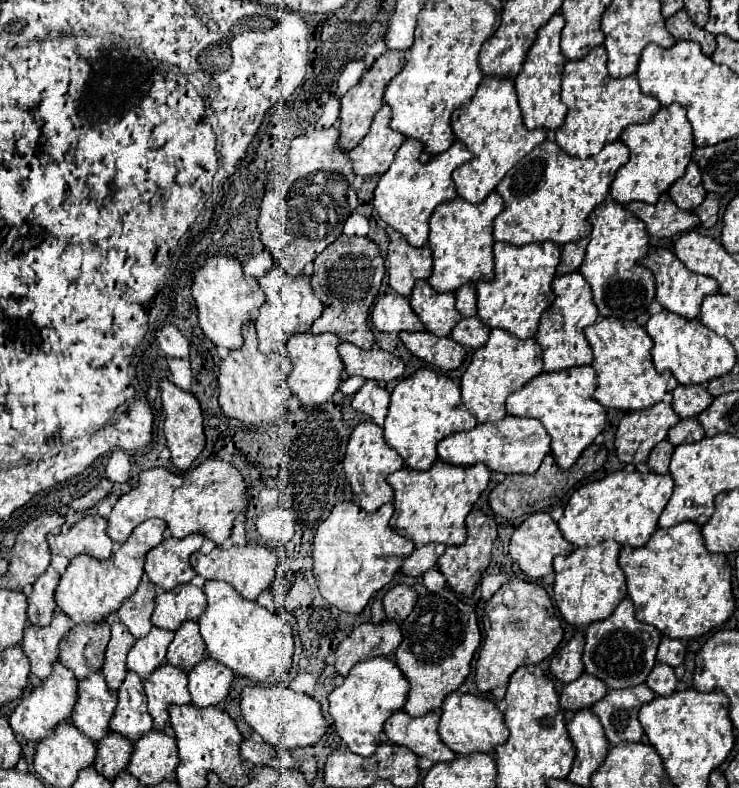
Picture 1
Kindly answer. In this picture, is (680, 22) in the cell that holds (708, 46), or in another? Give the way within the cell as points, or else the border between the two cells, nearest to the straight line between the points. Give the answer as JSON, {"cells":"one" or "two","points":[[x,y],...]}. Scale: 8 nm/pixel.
{"cells":"one","points":[[693,30]]}

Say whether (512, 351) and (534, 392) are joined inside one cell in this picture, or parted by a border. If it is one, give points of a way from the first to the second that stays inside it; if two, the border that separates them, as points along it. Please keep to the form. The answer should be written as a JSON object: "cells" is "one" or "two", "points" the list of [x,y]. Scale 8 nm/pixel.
{"cells":"two","points":[[507,415],[506,400],[508,396],[529,384],[530,380],[533,380],[543,371]]}

